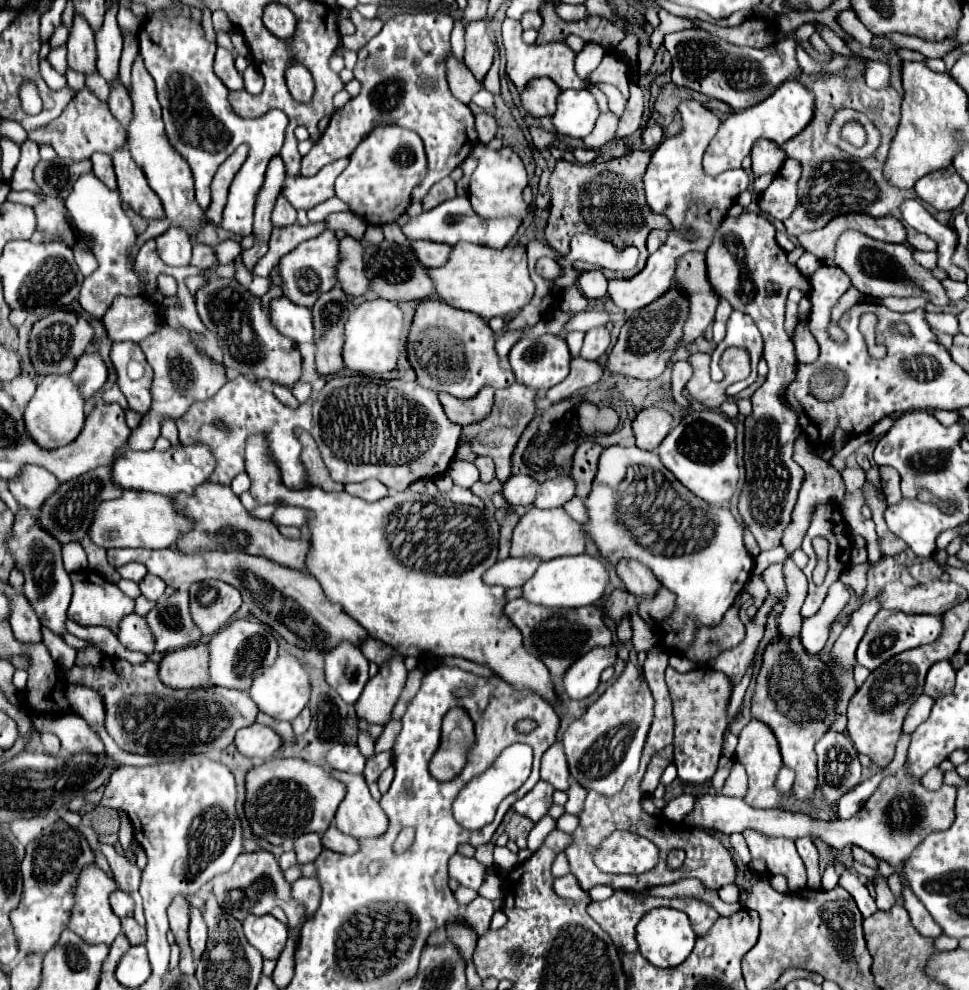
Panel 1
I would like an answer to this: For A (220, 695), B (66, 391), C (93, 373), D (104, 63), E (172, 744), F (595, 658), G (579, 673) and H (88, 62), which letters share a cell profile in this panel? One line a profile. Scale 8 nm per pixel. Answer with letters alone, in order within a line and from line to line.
A E
B
C
D
F G
H

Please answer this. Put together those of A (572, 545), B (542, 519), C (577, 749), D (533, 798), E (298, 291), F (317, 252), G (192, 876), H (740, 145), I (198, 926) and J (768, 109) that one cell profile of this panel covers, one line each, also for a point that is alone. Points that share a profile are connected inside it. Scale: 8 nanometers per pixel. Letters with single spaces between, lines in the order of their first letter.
A B
C
D
E F
G
H J
I

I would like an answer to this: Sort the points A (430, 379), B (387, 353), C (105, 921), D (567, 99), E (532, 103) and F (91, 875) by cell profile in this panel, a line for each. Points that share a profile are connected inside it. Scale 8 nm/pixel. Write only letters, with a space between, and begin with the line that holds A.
A
B
C F
D
E

